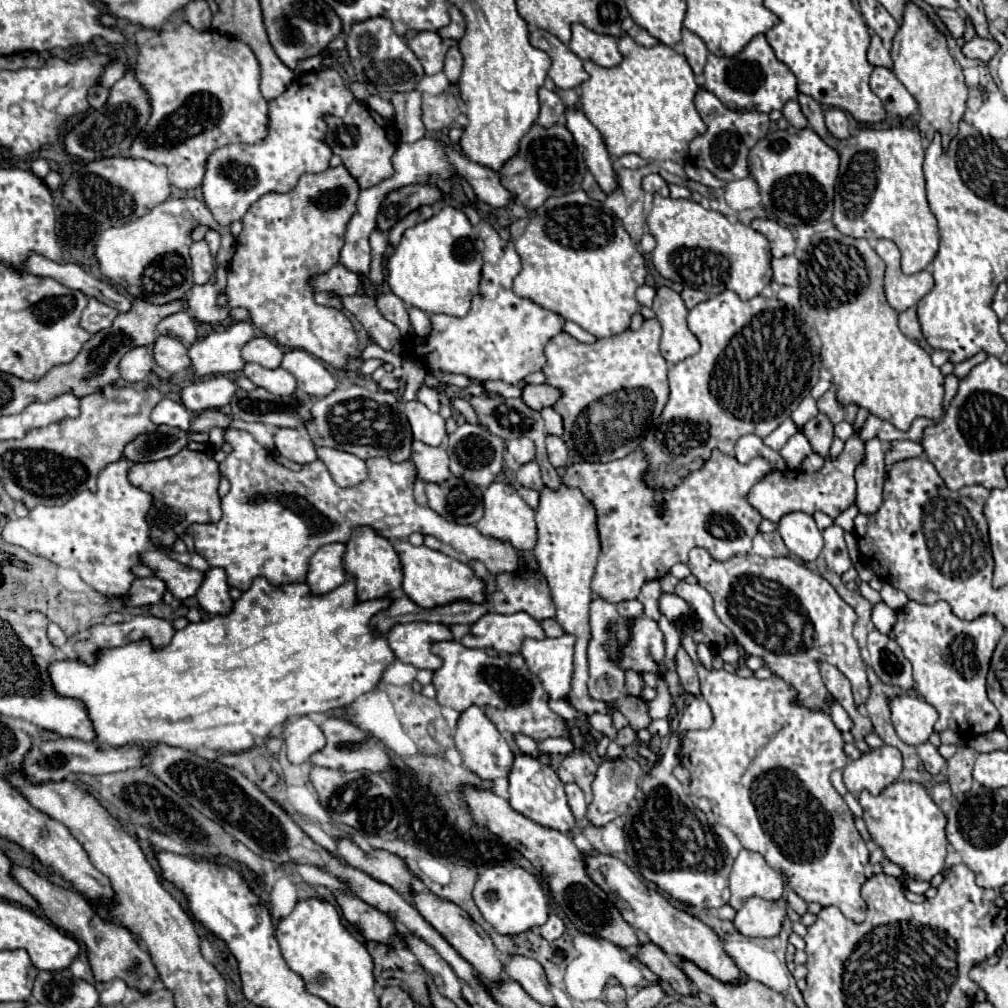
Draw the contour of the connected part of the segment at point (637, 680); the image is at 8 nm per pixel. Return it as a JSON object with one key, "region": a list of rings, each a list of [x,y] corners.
{"region":[[[628,670],[628,672],[626,672],[626,690],[628,690],[630,694],[638,696],[642,688],[644,688],[644,682],[642,682],[640,674],[638,674],[638,672],[632,672],[632,670]]]}

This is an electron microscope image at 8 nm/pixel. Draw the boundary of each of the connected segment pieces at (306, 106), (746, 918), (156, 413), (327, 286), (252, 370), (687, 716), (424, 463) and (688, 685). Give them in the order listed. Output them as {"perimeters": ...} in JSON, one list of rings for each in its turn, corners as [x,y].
{"perimeters":[[[[320,70],[320,72],[300,72],[294,82],[286,88],[286,92],[274,100],[268,102],[270,106],[270,124],[268,124],[268,136],[260,144],[230,144],[224,148],[218,148],[216,152],[210,154],[208,166],[206,166],[206,176],[202,184],[204,192],[204,202],[208,204],[208,210],[216,218],[216,222],[224,228],[230,228],[232,222],[242,220],[250,204],[260,200],[264,194],[270,192],[280,192],[286,194],[290,192],[298,178],[306,172],[324,172],[328,168],[332,150],[324,142],[326,136],[326,122],[322,120],[324,114],[334,114],[334,116],[344,116],[348,104],[354,100],[352,92],[348,90],[346,82],[340,78],[338,72],[334,70]]],[[[748,898],[744,906],[736,912],[732,924],[742,936],[762,936],[772,938],[780,932],[782,920],[786,916],[786,906],[782,900],[762,900],[762,898]]],[[[164,398],[152,410],[150,420],[154,424],[166,424],[166,426],[174,426],[174,428],[180,428],[180,430],[188,430],[192,414],[180,402]]],[[[336,264],[326,274],[314,276],[310,284],[314,286],[316,292],[332,290],[332,292],[336,292],[340,296],[352,296],[358,290],[358,274],[348,270],[348,268],[344,268],[342,264]]],[[[246,364],[242,372],[256,386],[260,386],[260,388],[276,394],[276,396],[290,396],[296,390],[296,378],[290,372],[286,372],[284,368],[266,370],[258,364]]],[[[690,698],[688,706],[680,718],[680,732],[688,730],[706,730],[712,726],[712,712],[710,706],[702,698]]],[[[422,442],[412,444],[412,462],[416,464],[418,478],[424,482],[442,484],[452,476],[448,470],[448,454],[444,448],[432,448]]],[[[682,646],[676,652],[676,668],[678,668],[678,676],[680,676],[680,682],[682,682],[684,690],[694,694],[694,696],[700,696],[700,684],[698,684],[696,666],[692,664],[690,656],[686,654],[686,650]]]]}

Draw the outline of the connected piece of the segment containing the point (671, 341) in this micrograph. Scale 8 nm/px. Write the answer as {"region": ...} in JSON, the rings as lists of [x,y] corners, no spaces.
{"region":[[[660,286],[656,290],[652,310],[662,324],[660,352],[668,364],[676,364],[700,350],[700,342],[686,326],[688,310],[678,292],[668,286]]]}

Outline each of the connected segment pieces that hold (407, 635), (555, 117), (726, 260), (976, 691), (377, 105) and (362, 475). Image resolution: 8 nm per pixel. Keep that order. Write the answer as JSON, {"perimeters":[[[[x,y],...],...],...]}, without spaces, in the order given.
{"perimeters":[[[[432,622],[394,624],[386,634],[386,640],[398,660],[404,660],[414,668],[438,670],[442,666],[442,658],[434,656],[430,646],[442,640],[452,640],[452,632],[444,624]]],[[[540,88],[540,114],[538,114],[536,124],[544,126],[544,128],[550,128],[552,124],[558,124],[564,110],[566,110],[566,106],[556,92],[552,92],[548,88]]],[[[654,196],[646,224],[656,240],[652,264],[666,280],[680,282],[710,296],[732,290],[742,300],[754,298],[772,282],[768,240],[742,222],[732,222],[724,214],[706,210],[692,200]]],[[[910,600],[898,610],[892,634],[914,668],[918,694],[938,712],[936,732],[952,730],[962,738],[972,740],[972,736],[998,728],[1000,714],[986,696],[986,674],[992,652],[1004,634],[1004,626],[992,614],[966,622],[960,620],[944,600],[936,604]]],[[[370,96],[366,102],[374,112],[378,112],[382,118],[392,120],[394,118],[394,106],[388,100],[382,100],[380,96]]],[[[316,448],[316,452],[318,452],[318,458],[330,470],[330,474],[338,486],[342,486],[342,488],[356,486],[368,478],[366,464],[362,458],[348,454],[348,452],[334,450],[334,448]]]]}

